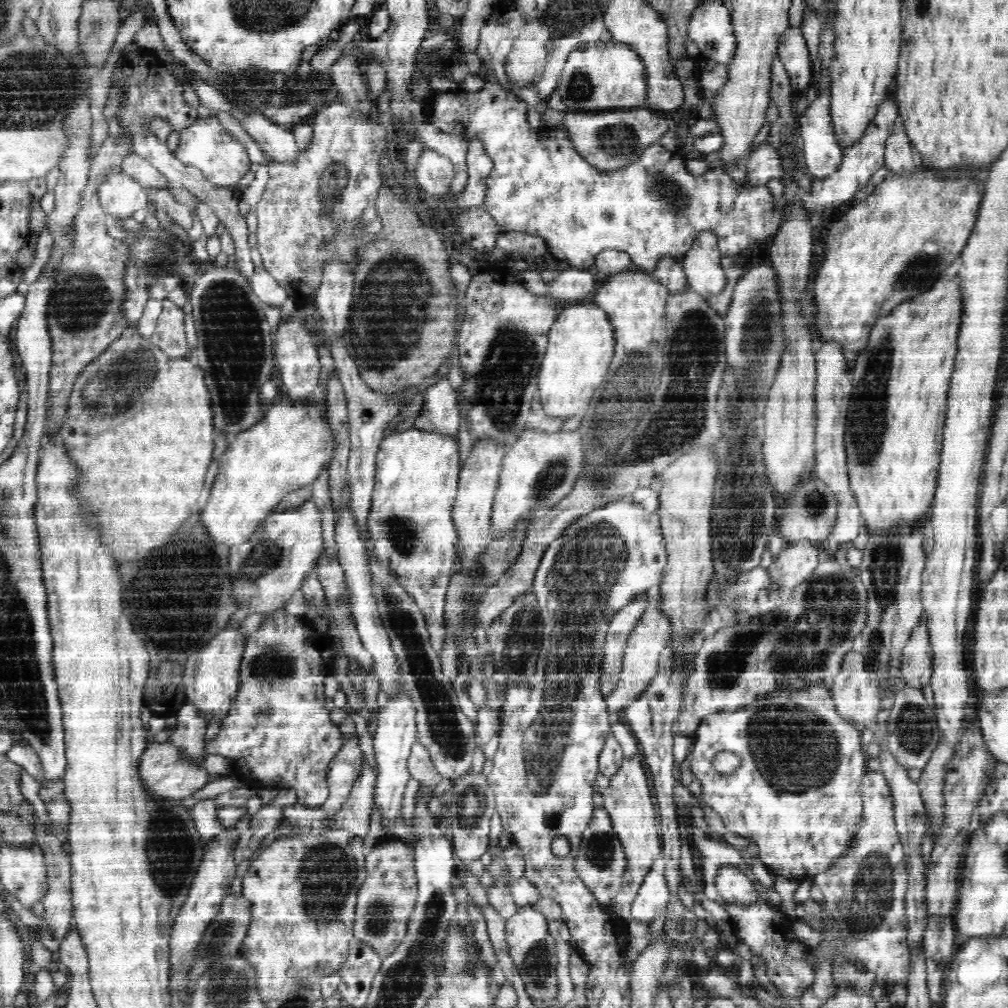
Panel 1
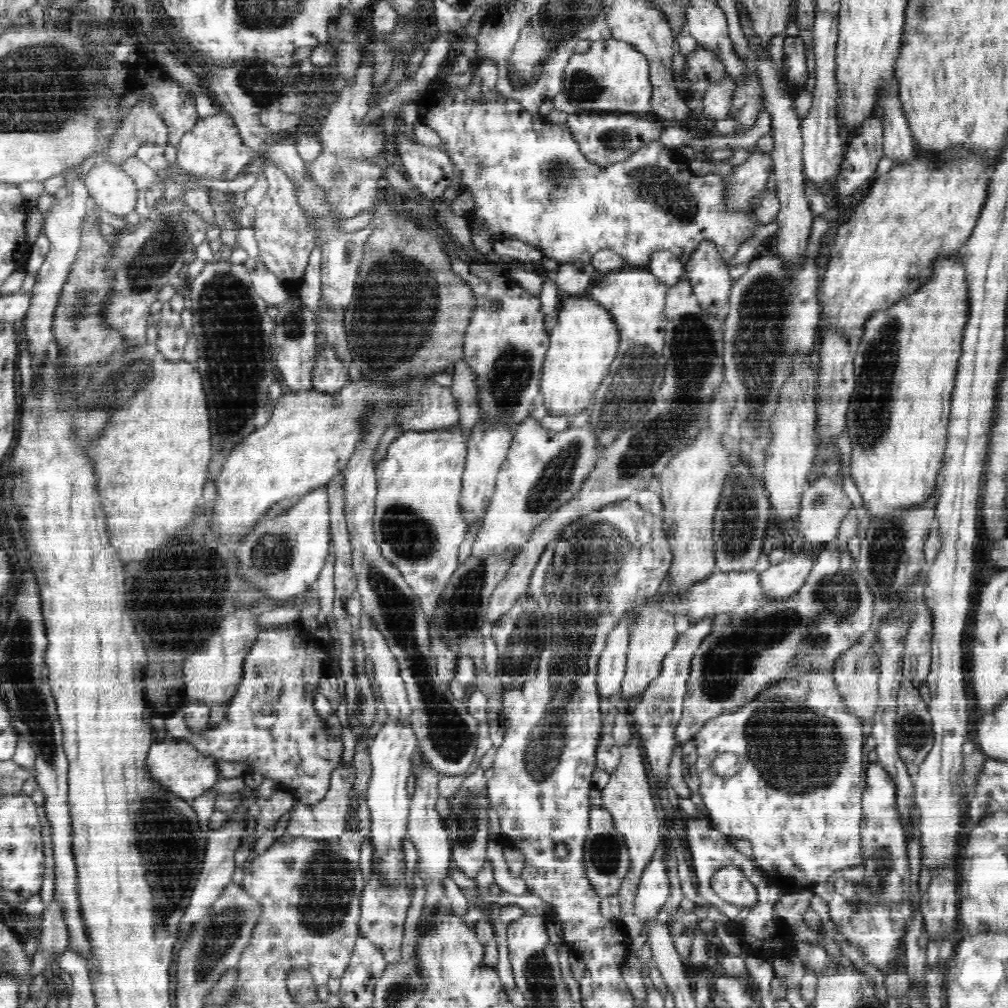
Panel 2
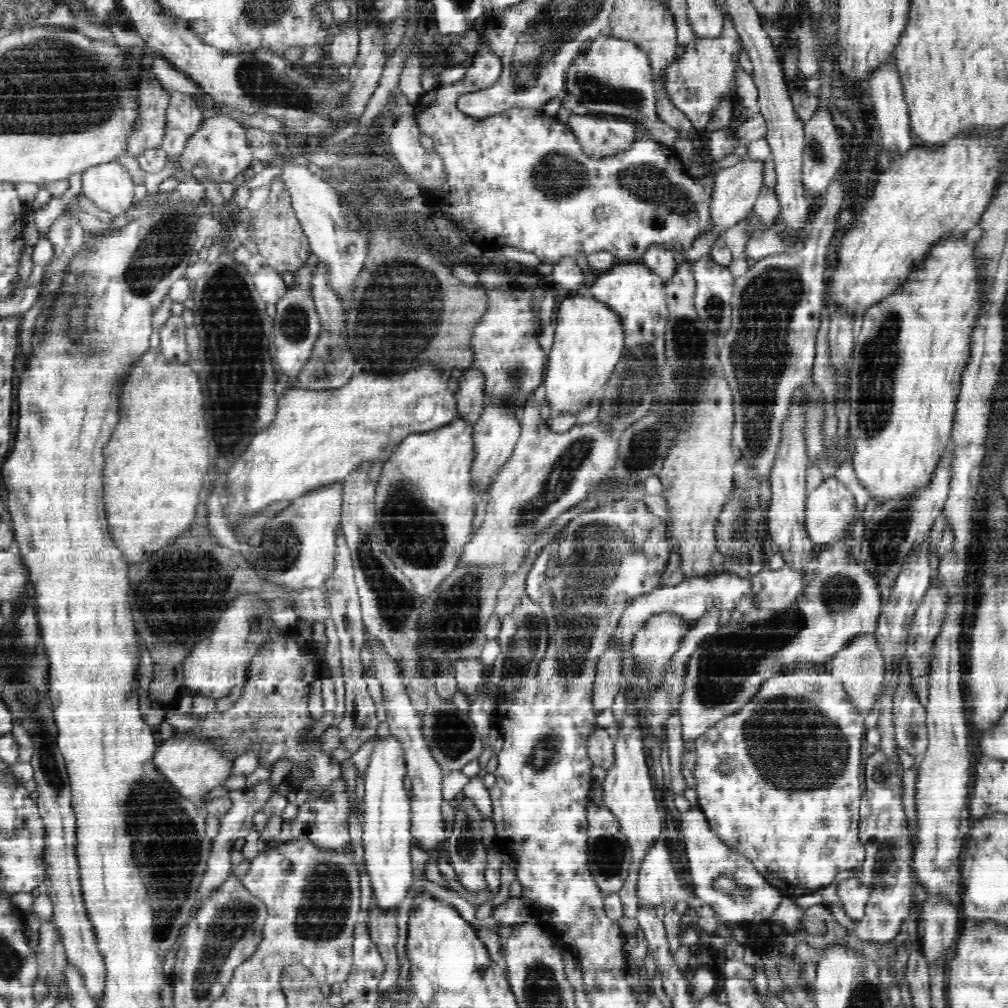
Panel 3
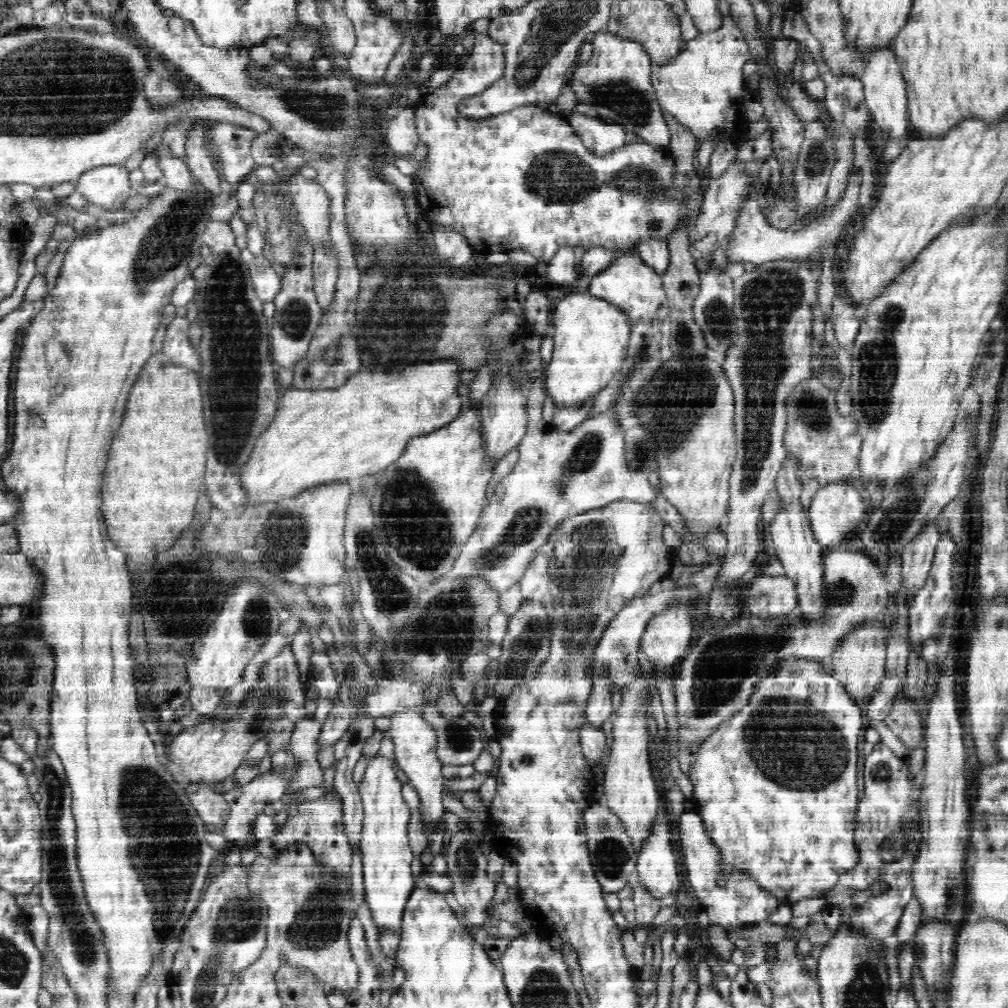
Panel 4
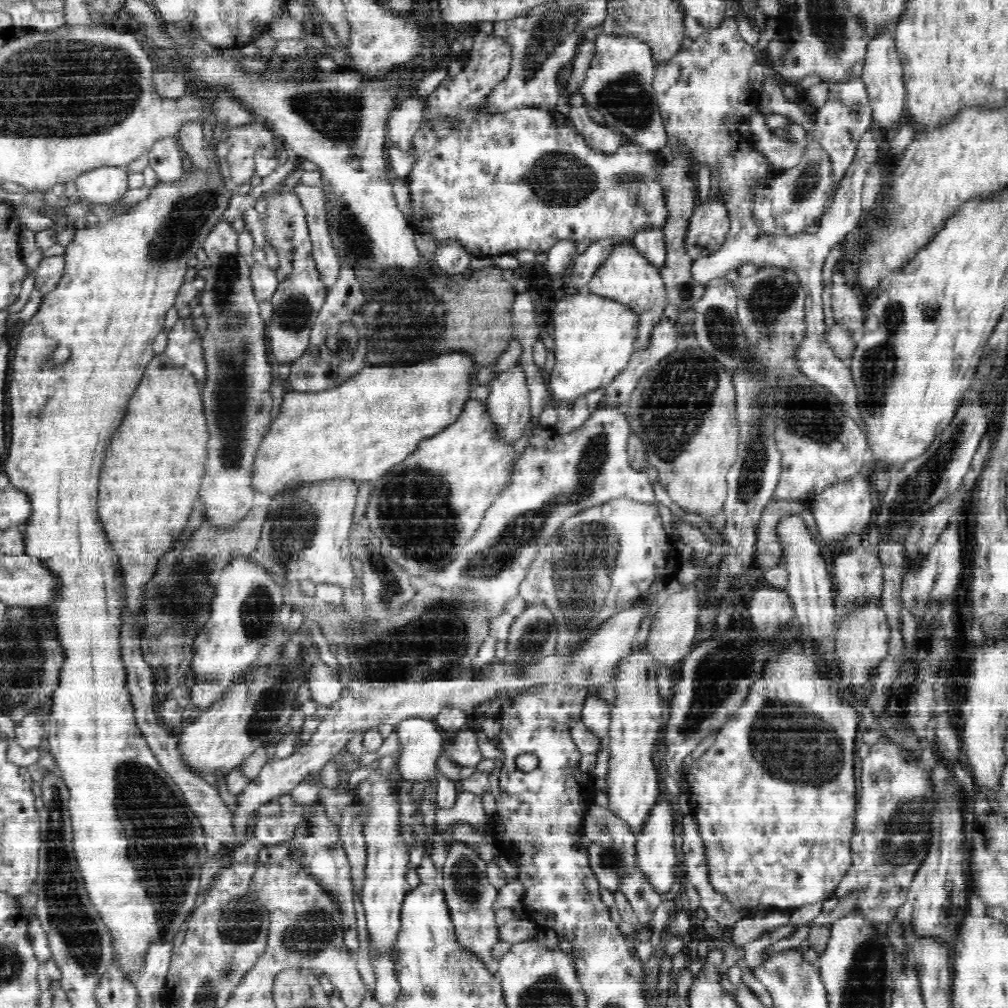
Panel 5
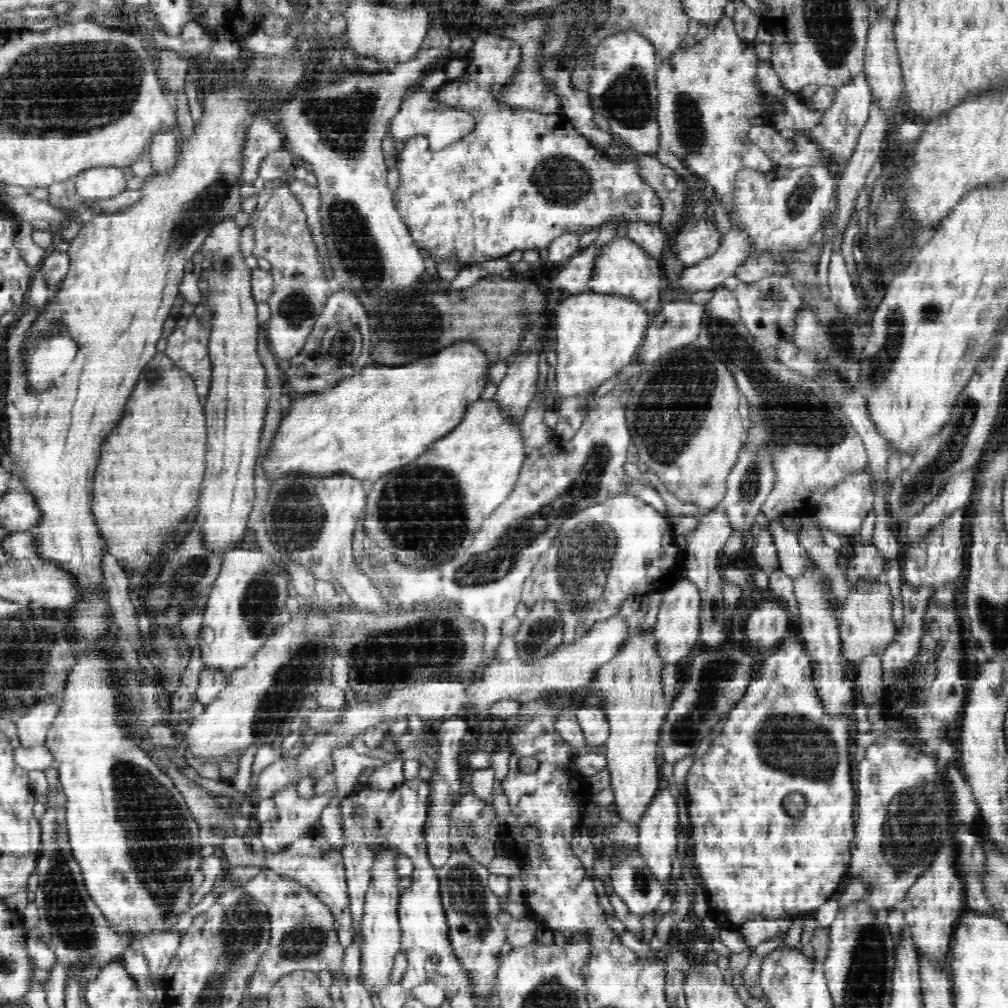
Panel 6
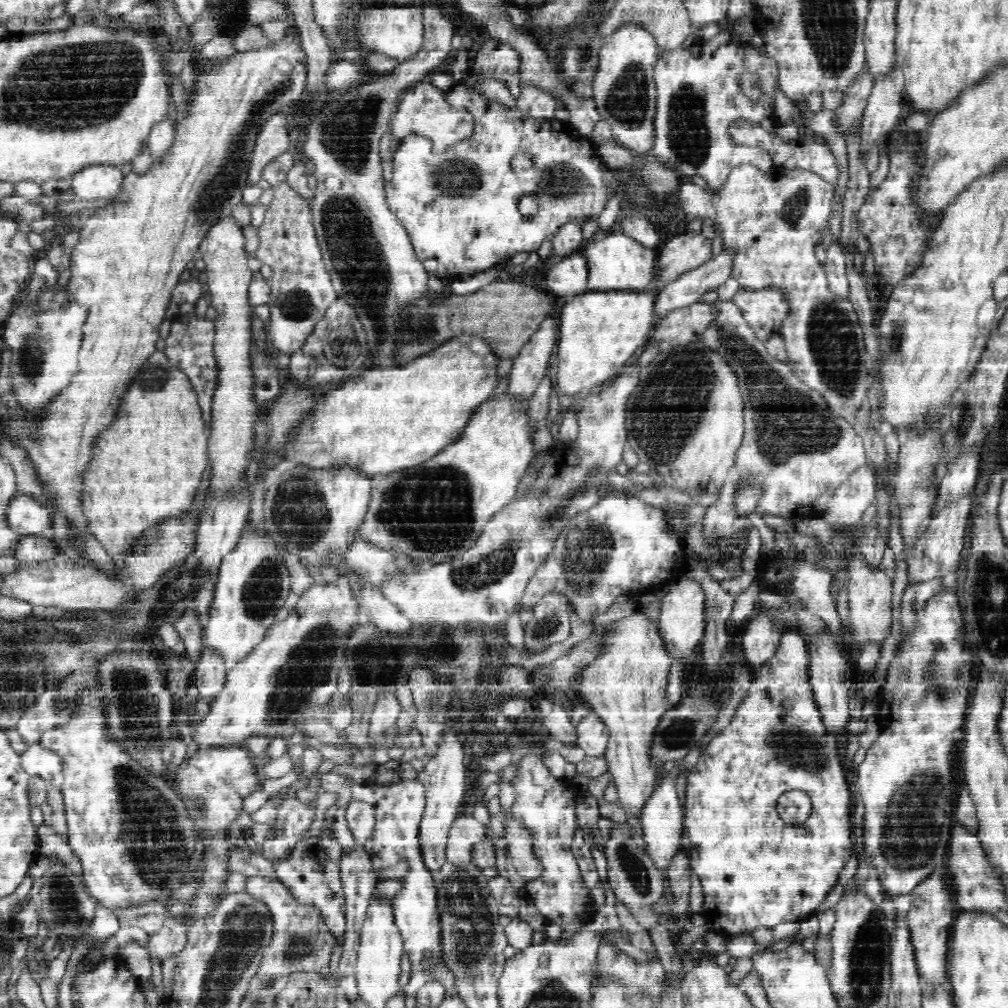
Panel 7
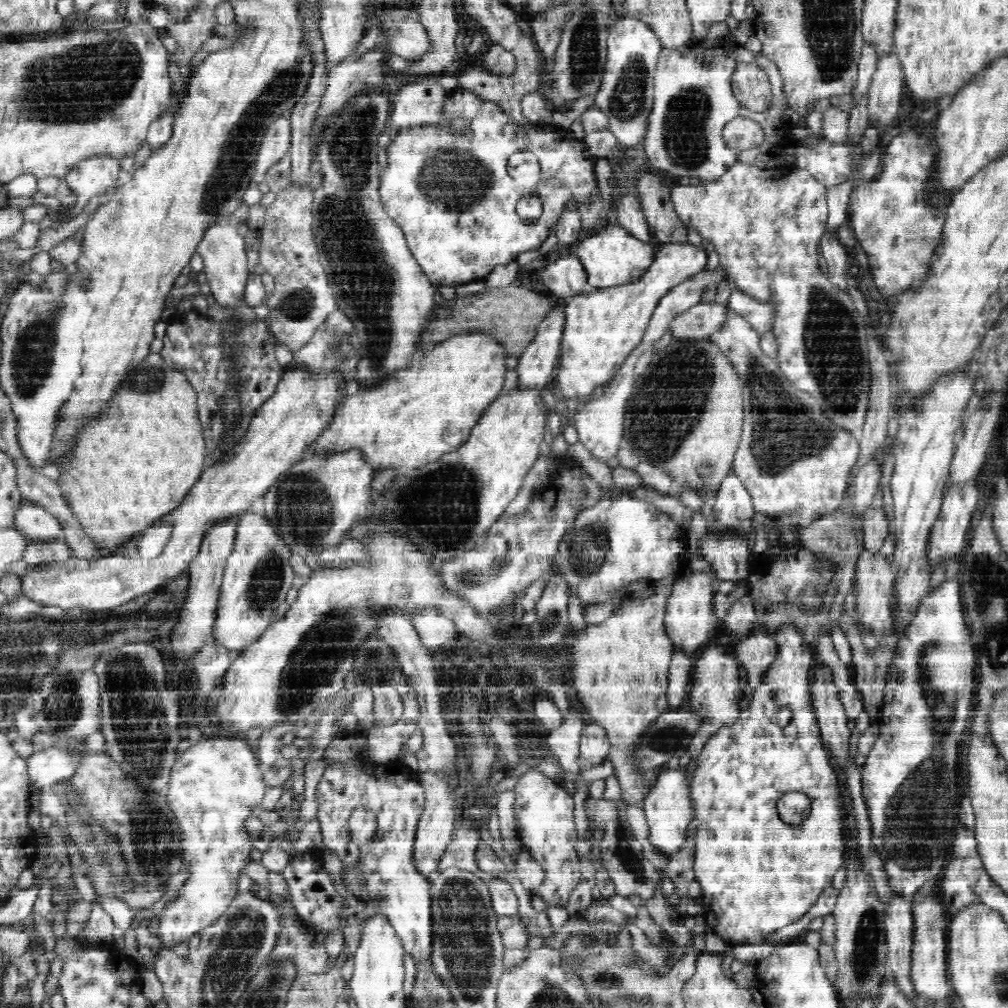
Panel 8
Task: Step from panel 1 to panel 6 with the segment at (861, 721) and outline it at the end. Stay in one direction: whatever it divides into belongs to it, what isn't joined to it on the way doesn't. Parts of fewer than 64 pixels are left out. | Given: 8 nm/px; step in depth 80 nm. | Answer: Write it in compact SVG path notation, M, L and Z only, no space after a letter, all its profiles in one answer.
M858 578L858 586L852 588L852 592L848 593L847 599L840 604L838 611L842 655L844 660L850 660L854 664L860 664L862 658L870 654L884 653L898 632L893 622L890 587L884 579L867 582L863 578Z

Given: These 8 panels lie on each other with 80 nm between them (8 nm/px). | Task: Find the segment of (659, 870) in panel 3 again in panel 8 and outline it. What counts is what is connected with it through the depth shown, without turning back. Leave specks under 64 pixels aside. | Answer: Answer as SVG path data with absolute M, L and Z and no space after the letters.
M693 765L686 769L664 768L658 776L656 784L650 788L646 798L642 800L642 808L649 826L649 840L656 850L666 856L670 856L682 848L685 837L688 835L688 824L690 824L691 817L694 816L694 807L690 804L689 772L694 772Z

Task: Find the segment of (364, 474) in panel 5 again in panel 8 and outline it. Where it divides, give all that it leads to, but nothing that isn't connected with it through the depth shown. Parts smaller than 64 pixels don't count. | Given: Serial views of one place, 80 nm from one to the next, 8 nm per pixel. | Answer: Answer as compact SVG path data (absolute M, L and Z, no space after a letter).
M468 333L465 335L448 337L444 342L436 344L436 346L429 348L427 352L422 353L422 356L416 358L408 368L394 372L388 380L384 380L384 384L380 384L380 386L376 386L376 388L372 388L372 390L364 390L364 392L360 390L360 392L354 394L354 396L348 396L348 398L340 404L338 412L334 410L334 417L331 418L330 424L327 424L327 428L314 440L316 441L314 448L308 448L306 452L304 452L302 458L310 459L316 454L322 458L330 458L332 454L341 454L341 452L344 451L358 450L362 451L362 458L363 456L368 458L368 462L366 463L370 465L370 468L377 470L377 468L380 467L390 467L392 470L396 471L402 468L402 466L415 468L434 462L438 460L438 458L442 458L447 452L454 451L463 441L470 437L476 422L480 420L480 416L482 416L483 412L486 412L486 408L500 396L502 386L504 386L504 380L506 380L506 371L508 370L506 367L506 357L506 351L502 350L502 345L490 335L484 333Z

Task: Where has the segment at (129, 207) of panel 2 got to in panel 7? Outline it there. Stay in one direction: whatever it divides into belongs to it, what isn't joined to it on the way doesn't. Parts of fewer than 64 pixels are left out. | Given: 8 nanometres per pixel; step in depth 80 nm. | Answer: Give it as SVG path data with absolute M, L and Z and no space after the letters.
M92 164L73 175L70 180L77 199L106 199L118 196L125 177L121 165Z

